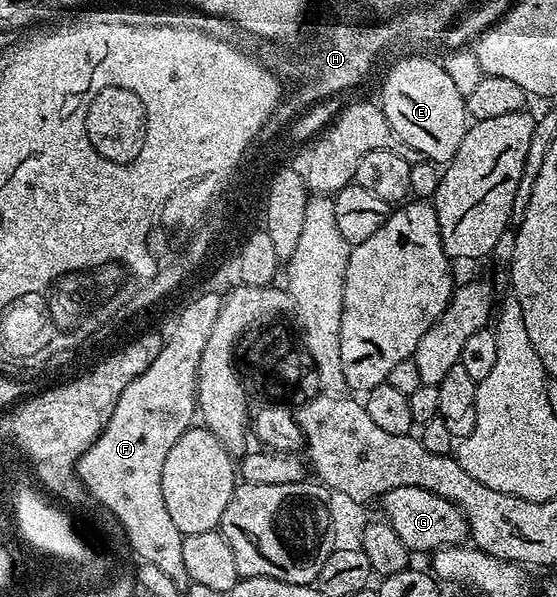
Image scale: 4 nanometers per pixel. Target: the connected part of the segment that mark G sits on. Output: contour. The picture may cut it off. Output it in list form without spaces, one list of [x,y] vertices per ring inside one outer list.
[[[408,486],[407,488],[391,488],[391,492],[383,495],[385,502],[384,517],[395,528],[399,540],[410,552],[440,550],[442,546],[456,546],[464,543],[469,536],[469,525],[463,512],[455,504],[443,500],[435,492],[427,492],[423,488]]]

